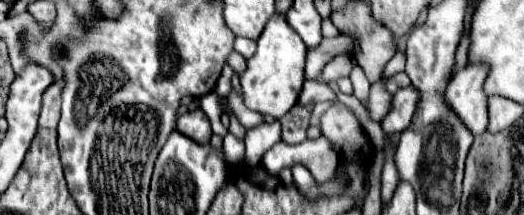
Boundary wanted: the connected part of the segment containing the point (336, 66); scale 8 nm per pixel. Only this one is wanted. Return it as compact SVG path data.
M337 55L337 57L333 57L325 65L325 69L323 69L323 73L321 73L319 79L323 83L329 83L329 81L337 81L341 77L349 77L349 73L351 73L353 67L355 67L355 59L353 57L349 57L349 55Z

